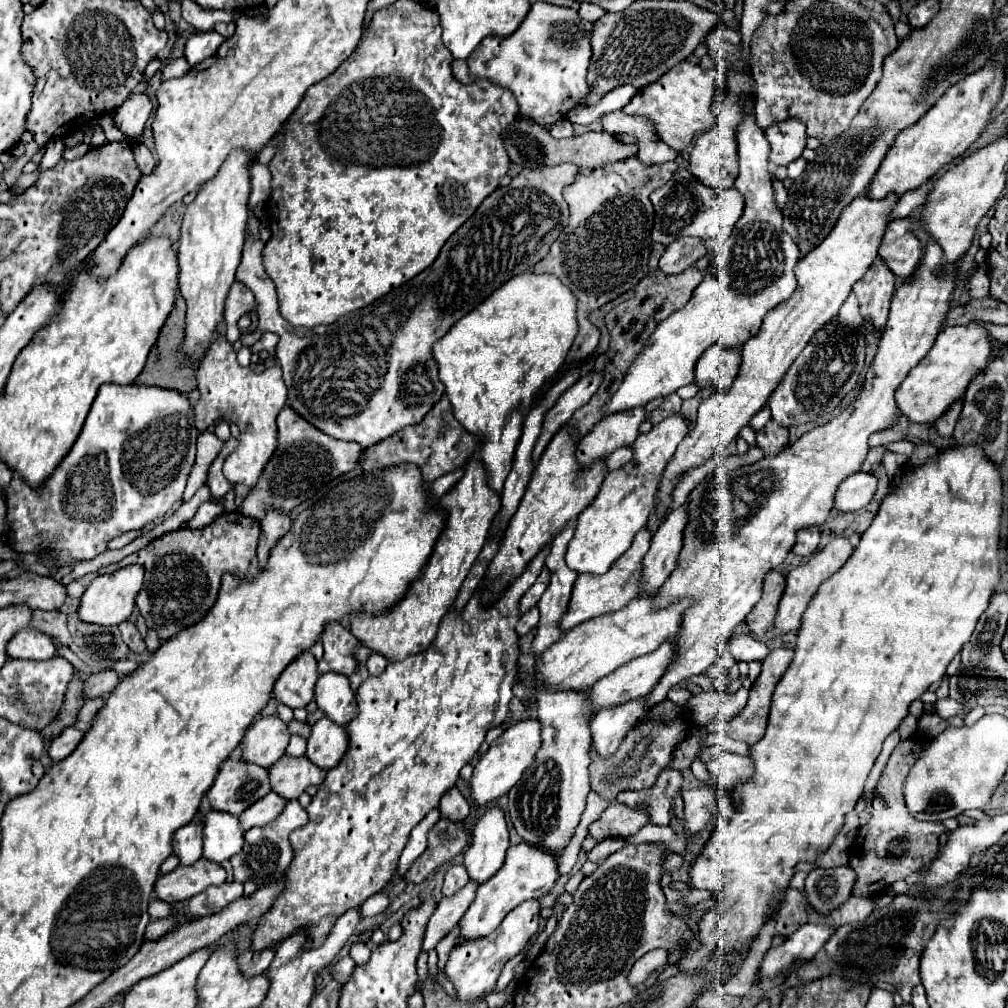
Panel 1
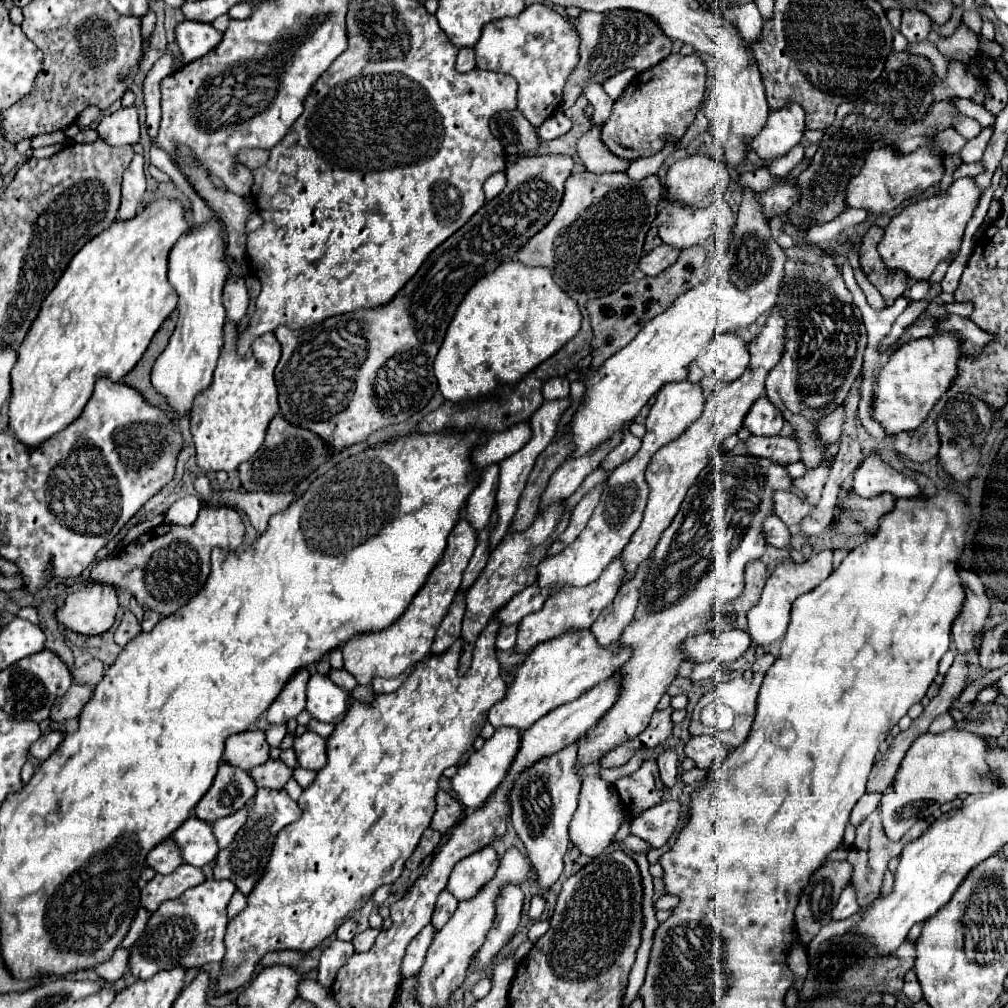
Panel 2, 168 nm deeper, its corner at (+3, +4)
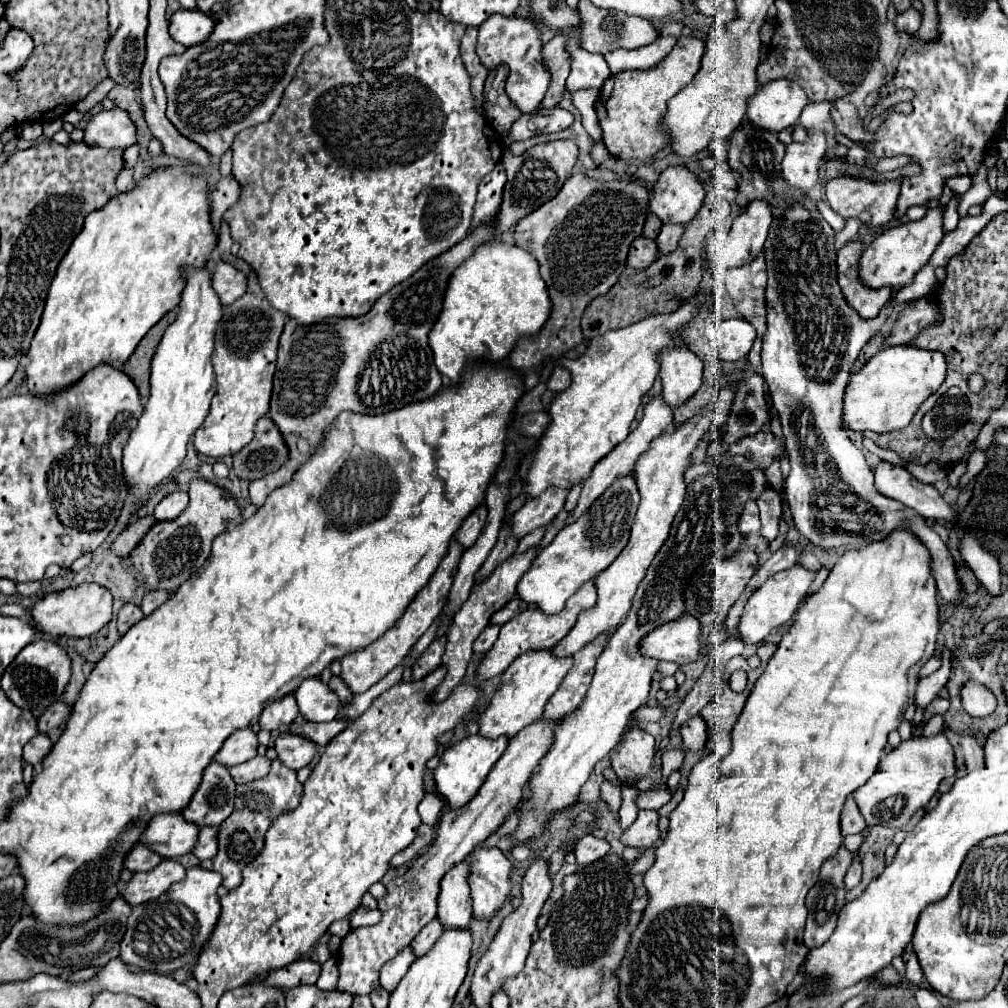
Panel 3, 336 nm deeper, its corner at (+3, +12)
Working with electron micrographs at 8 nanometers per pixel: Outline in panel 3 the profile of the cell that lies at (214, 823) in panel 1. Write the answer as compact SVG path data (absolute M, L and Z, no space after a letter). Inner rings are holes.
M157 814L143 830L139 842L149 850L161 854L161 858L175 858L189 854L197 842L199 828L185 822L179 814Z

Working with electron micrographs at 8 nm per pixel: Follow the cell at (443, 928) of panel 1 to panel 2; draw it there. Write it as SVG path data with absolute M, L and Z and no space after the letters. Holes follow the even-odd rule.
M427 924L419 934L417 938L413 938L413 942L407 946L407 954L403 958L403 964L401 964L401 972L403 972L403 978L411 976L411 974L417 974L425 962L425 956L427 956L427 950L429 950L429 944L433 942L437 930L433 928L433 924Z

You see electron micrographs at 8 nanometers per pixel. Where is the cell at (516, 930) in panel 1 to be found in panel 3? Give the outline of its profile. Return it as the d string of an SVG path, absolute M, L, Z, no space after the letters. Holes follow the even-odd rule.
M479 844L467 858L469 890L477 920L489 920L509 900L511 862L497 846Z

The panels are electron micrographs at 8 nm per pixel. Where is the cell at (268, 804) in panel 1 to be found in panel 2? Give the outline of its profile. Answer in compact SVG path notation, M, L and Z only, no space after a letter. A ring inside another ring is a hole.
M249 802L245 808L237 810L237 814L229 814L229 816L225 816L225 818L221 818L221 820L215 822L215 834L217 834L217 840L221 842L221 848L225 848L225 846L231 844L231 840L235 838L235 834L247 822L247 816L249 816L251 808L253 806Z

